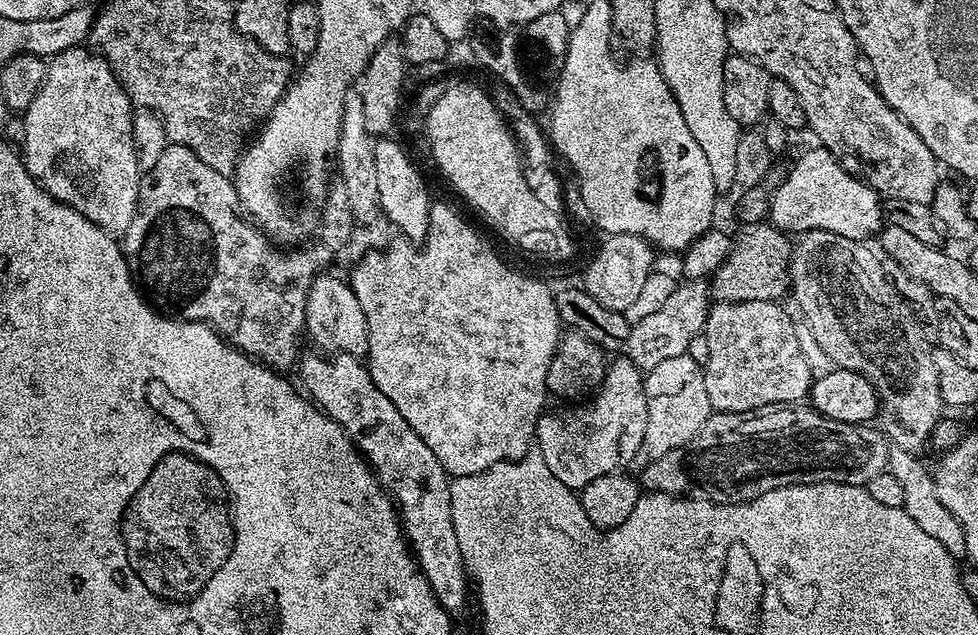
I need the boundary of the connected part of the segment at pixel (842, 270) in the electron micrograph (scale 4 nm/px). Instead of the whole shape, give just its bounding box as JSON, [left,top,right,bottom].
[788,230,946,453]

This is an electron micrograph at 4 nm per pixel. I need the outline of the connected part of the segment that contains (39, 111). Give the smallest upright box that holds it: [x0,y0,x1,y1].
[22,46,142,234]

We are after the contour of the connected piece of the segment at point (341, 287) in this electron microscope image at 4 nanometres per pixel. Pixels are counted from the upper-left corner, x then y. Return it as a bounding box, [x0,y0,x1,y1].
[304,274,368,357]

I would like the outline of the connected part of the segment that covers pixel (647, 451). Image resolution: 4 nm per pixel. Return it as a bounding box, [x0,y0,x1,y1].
[643,354,713,461]

